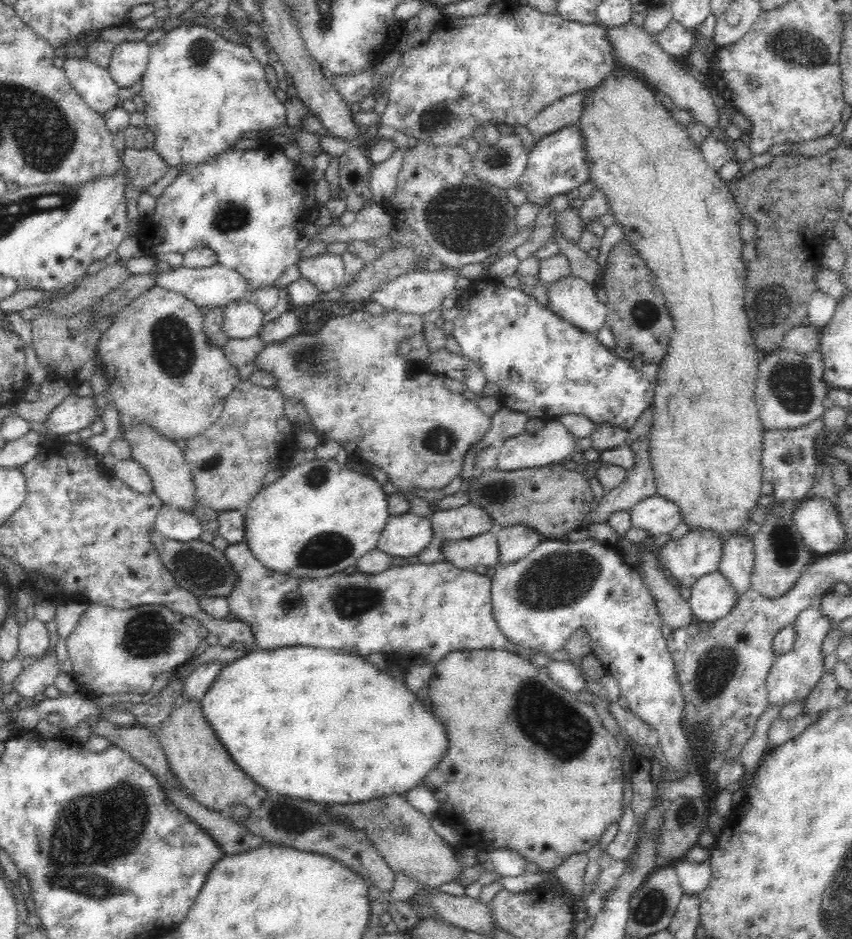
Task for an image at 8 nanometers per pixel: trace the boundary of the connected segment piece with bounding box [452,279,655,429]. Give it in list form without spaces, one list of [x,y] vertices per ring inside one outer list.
[[[479,279],[469,282],[465,288],[459,289],[456,293],[457,303],[455,306],[458,308],[454,321],[454,332],[453,338],[460,345],[462,349],[462,355],[474,360],[485,373],[487,381],[495,382],[500,387],[500,402],[502,406],[508,406],[510,409],[520,411],[532,417],[546,418],[546,416],[559,416],[565,414],[578,414],[587,416],[595,425],[602,424],[613,424],[620,428],[629,429],[634,426],[634,423],[641,417],[640,414],[644,410],[648,409],[653,405],[654,401],[654,386],[655,384],[644,379],[643,372],[632,368],[632,364],[624,358],[619,358],[615,354],[614,350],[608,349],[607,346],[602,345],[595,334],[587,334],[578,327],[570,325],[565,322],[562,317],[559,317],[549,307],[544,307],[536,301],[536,298],[526,294],[518,288],[508,288],[501,280],[493,281],[492,279]]]

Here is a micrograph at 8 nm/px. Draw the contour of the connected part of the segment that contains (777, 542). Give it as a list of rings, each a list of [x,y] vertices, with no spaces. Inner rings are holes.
[[[767,511],[766,519],[760,524],[752,539],[755,560],[749,588],[768,598],[784,595],[812,560],[811,550],[802,540],[794,519],[785,514],[772,515]]]

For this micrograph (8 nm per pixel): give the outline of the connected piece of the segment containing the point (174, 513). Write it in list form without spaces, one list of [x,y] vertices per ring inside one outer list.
[[[164,503],[155,520],[155,530],[170,540],[196,540],[203,533],[200,520],[186,509]]]

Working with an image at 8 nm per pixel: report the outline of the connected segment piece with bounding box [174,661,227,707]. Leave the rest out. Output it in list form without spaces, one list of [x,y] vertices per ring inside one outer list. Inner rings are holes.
[[[214,661],[196,667],[184,680],[184,690],[182,690],[180,698],[174,700],[174,707],[188,699],[201,700],[208,688],[212,686],[214,678],[220,674],[220,670],[226,665],[226,663]]]

